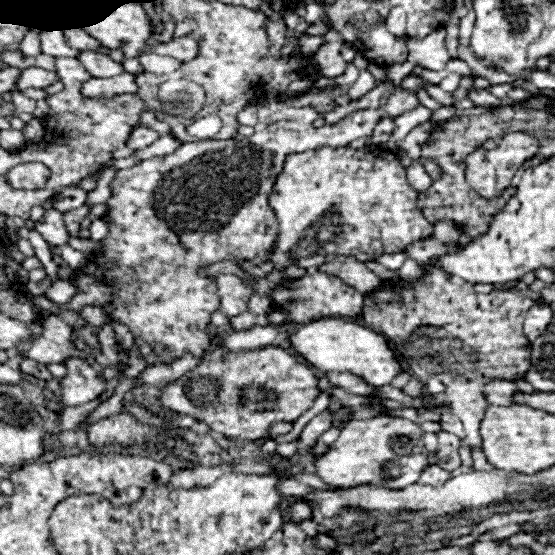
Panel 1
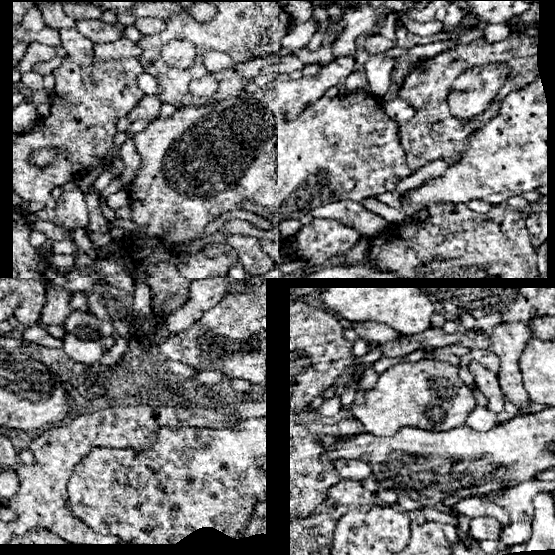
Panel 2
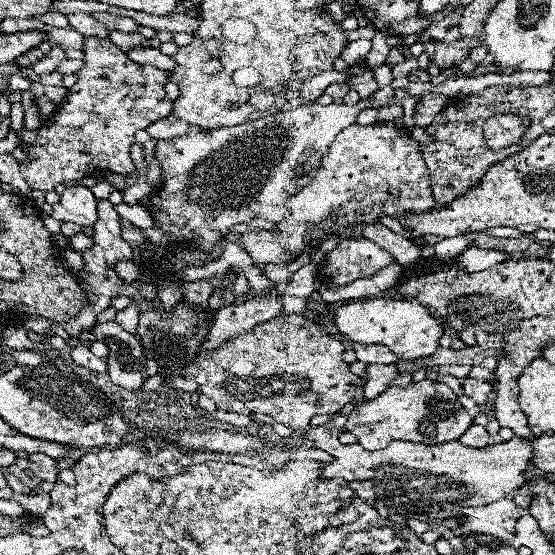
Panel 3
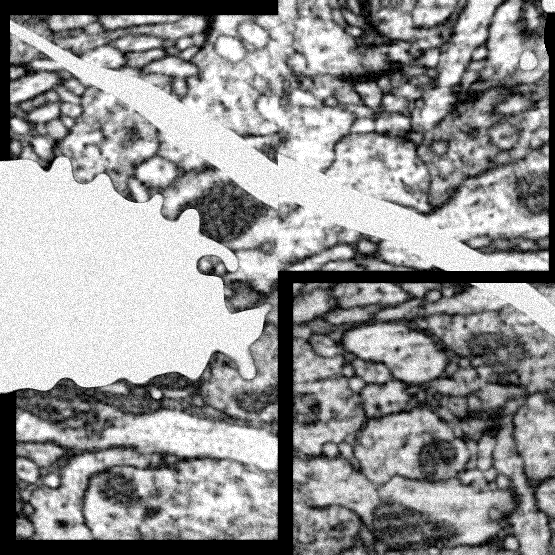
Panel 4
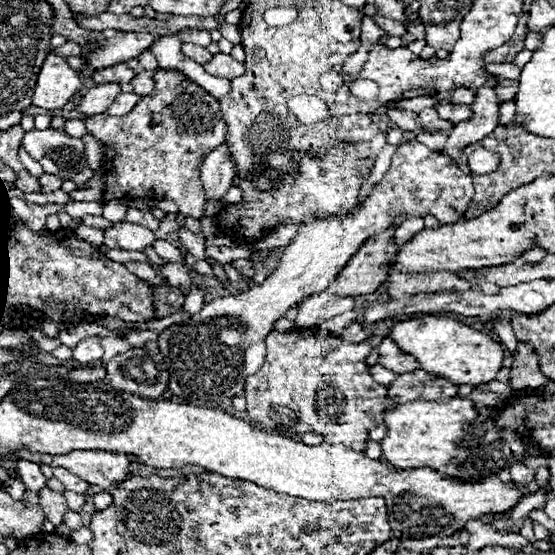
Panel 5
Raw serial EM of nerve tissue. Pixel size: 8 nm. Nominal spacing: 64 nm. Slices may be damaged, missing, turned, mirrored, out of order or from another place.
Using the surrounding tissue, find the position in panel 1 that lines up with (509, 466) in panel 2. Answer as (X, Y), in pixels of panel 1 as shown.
(457, 519)

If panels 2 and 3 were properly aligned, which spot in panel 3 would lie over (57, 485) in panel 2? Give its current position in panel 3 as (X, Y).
(93, 507)

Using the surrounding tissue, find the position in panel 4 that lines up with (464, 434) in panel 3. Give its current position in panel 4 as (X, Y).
(464, 476)

